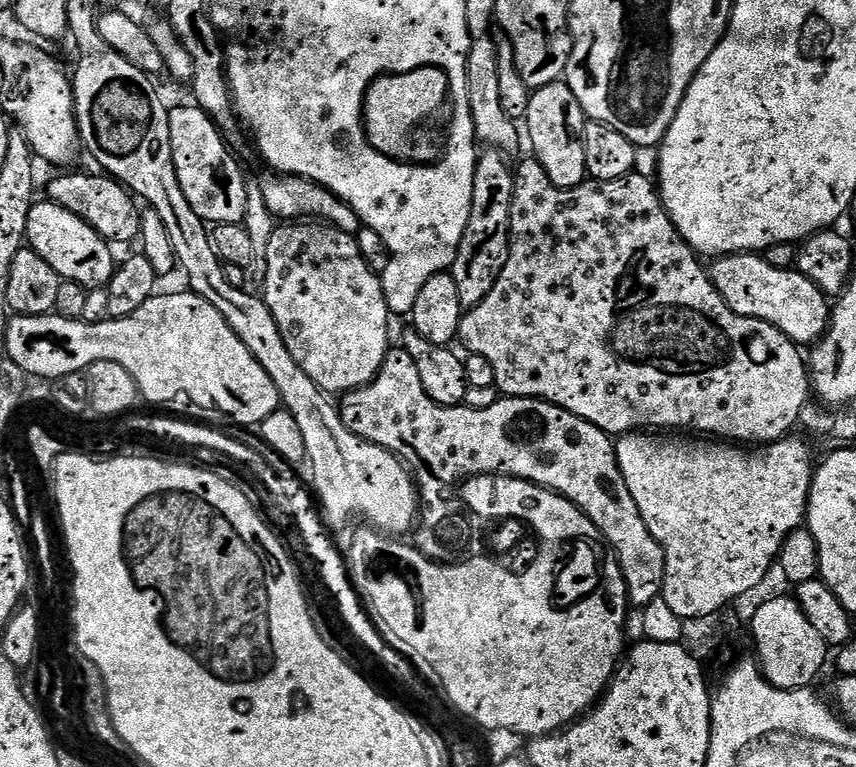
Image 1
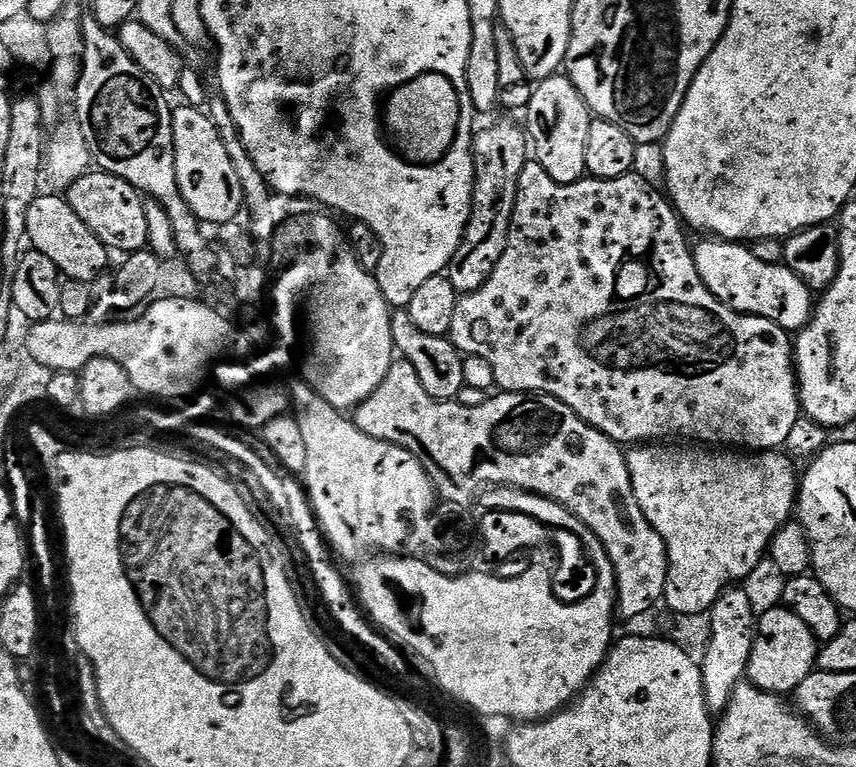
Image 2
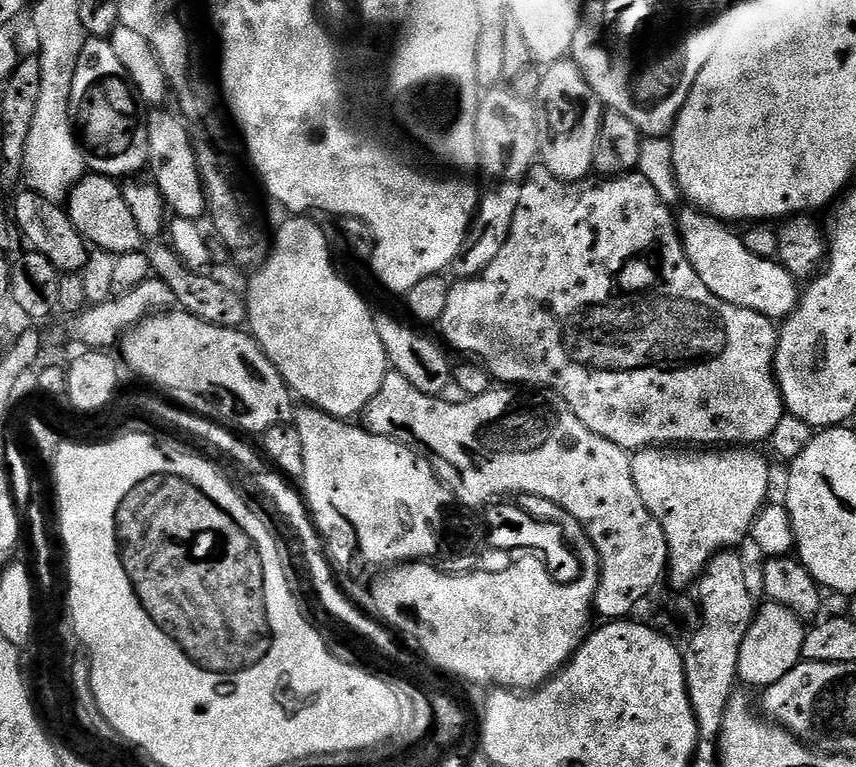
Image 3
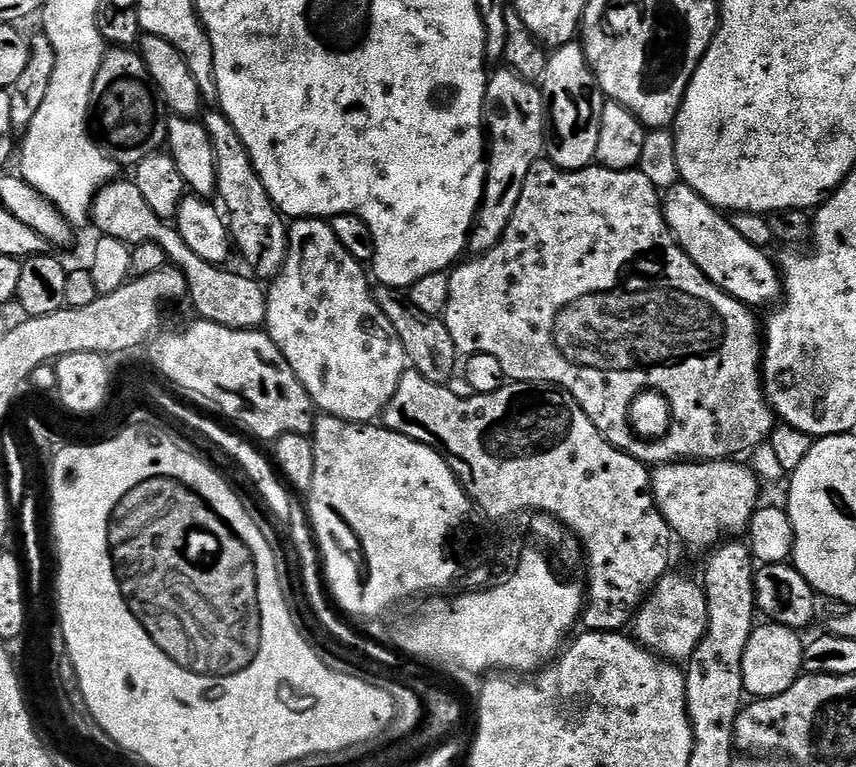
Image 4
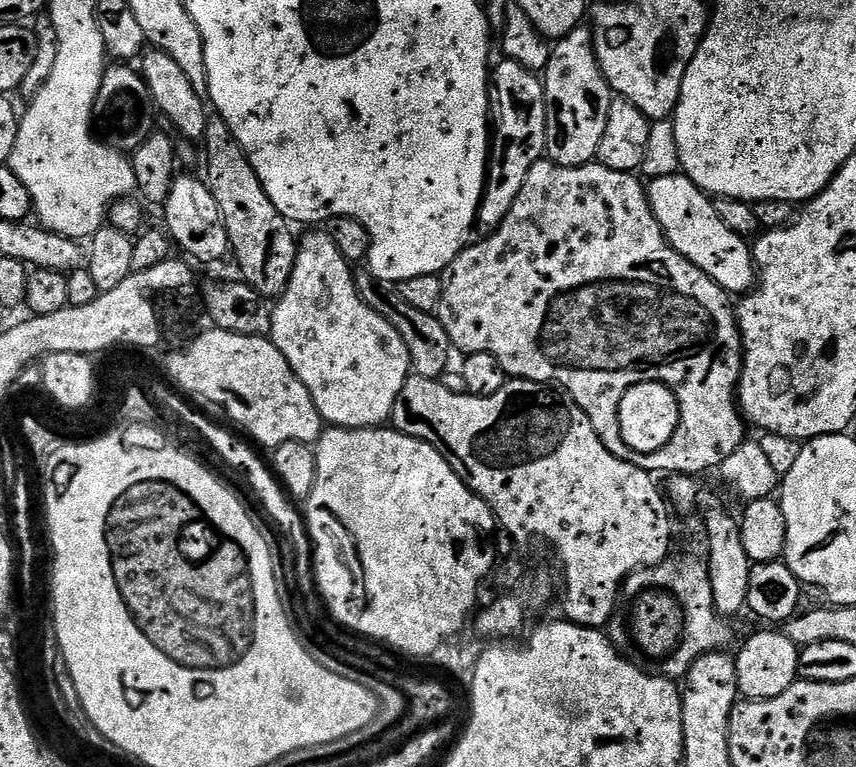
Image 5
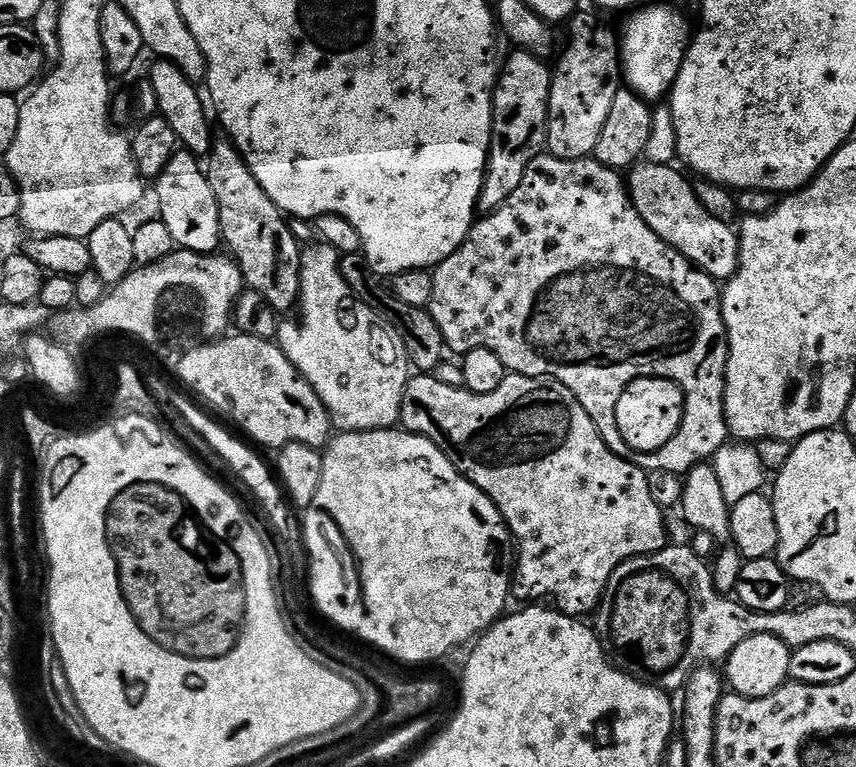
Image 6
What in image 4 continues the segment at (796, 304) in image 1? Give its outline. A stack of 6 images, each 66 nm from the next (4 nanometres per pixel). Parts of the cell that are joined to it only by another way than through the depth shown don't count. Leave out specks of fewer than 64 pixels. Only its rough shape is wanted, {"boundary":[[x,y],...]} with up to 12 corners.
{"boundary":[[677,182],[662,196],[680,248],[749,306],[781,295],[763,248]]}

